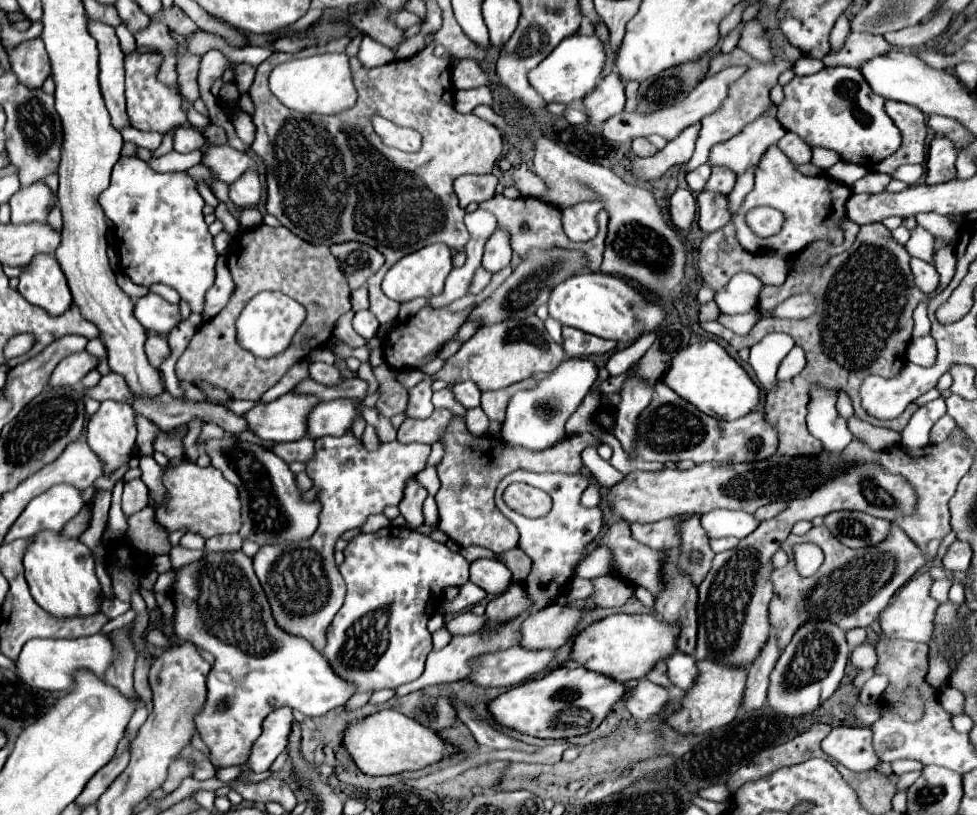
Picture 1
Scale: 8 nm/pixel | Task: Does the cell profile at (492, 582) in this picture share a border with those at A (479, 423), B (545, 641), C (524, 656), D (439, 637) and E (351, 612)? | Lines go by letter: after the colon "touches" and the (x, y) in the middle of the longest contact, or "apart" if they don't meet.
A: apart
B: apart
C: apart
D: apart
E: touches (469, 571)

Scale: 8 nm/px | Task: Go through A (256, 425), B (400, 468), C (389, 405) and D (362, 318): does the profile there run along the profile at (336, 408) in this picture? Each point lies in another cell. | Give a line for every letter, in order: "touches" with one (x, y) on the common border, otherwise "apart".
A: touches (307, 415)
B: touches (331, 436)
C: apart
D: apart

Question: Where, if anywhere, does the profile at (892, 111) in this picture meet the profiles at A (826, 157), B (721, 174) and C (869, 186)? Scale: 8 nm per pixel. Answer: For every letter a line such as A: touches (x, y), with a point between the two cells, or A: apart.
A: apart
B: apart
C: touches (881, 172)

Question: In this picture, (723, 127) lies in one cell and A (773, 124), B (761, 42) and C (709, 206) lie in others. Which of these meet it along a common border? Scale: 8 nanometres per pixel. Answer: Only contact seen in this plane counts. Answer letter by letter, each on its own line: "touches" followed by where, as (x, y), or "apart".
A: touches (736, 134)
B: touches (754, 58)
C: apart

